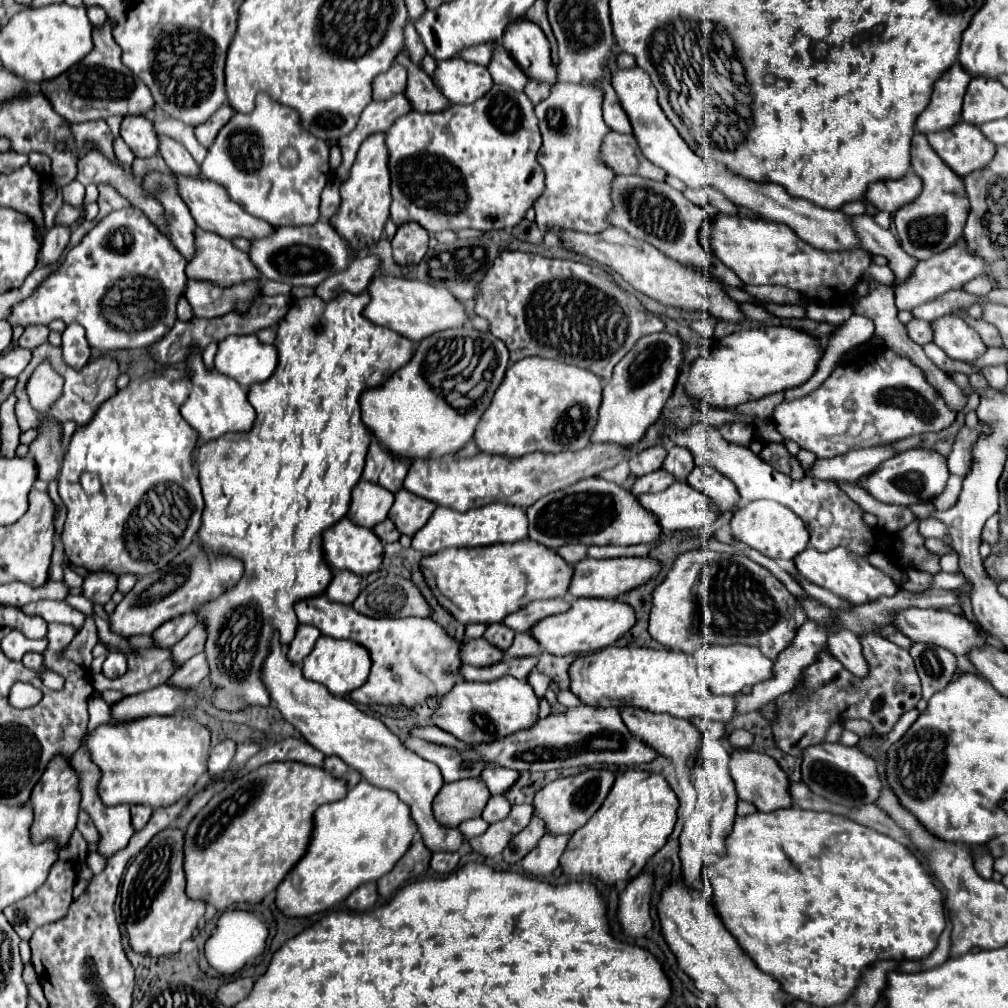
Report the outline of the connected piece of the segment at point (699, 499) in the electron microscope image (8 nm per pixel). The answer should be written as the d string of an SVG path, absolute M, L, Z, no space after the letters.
M686 482L672 484L662 492L638 494L638 502L656 516L664 532L710 526L718 518L714 504Z

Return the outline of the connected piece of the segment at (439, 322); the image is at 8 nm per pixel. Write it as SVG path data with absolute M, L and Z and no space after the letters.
M378 274L370 282L368 292L370 292L372 300L370 300L368 308L364 308L364 316L368 316L368 320L372 320L374 324L392 328L400 336L410 338L414 342L420 342L420 340L428 338L430 334L440 332L444 328L466 326L472 320L472 316L466 312L464 304L448 288L424 284L420 280Z

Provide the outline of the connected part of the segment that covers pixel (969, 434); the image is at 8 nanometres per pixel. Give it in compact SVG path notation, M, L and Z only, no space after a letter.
M966 426L958 432L954 448L948 456L948 468L952 474L966 474L972 462L972 446L976 442L976 430L968 430Z

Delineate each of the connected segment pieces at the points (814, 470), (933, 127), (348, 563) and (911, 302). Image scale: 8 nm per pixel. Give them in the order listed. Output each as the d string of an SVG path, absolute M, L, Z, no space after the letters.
M872 446L862 450L850 450L844 456L816 460L806 472L808 478L836 480L836 482L856 482L858 478L870 474L880 462L894 456L890 446Z
M958 64L952 66L936 84L928 108L918 116L916 130L920 134L942 132L960 122L962 98L970 76L960 72Z
M342 518L322 534L324 560L332 570L350 570L358 576L376 572L382 564L382 544L370 528L356 528Z
M958 240L956 246L924 260L924 262L918 262L916 268L912 270L912 274L894 286L894 296L896 296L896 308L898 310L914 310L916 306L920 304L926 304L926 302L932 302L936 300L938 296L950 292L950 290L958 290L962 288L966 282L970 282L972 278L976 278L978 274L982 274L986 268L984 268L984 262L972 254L968 254L968 250L964 248L964 240Z

